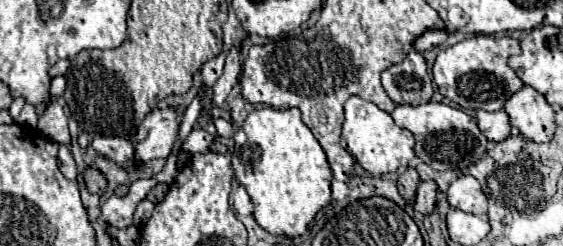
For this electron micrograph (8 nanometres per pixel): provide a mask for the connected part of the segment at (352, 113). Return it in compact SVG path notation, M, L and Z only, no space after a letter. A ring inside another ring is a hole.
M360 96L348 98L344 104L344 126L340 136L340 146L352 154L352 158L370 174L388 174L406 166L414 158L414 138L408 130L398 128L388 112L380 110L376 104L362 100Z

